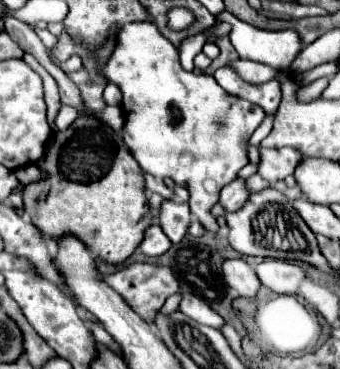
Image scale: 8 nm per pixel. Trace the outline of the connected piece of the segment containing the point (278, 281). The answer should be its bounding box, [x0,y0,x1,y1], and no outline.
[255,259,307,295]

